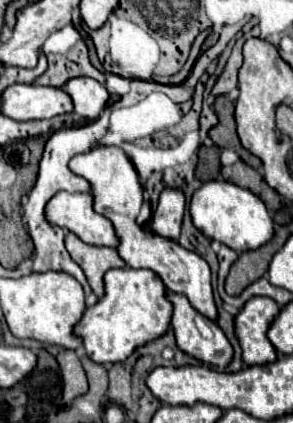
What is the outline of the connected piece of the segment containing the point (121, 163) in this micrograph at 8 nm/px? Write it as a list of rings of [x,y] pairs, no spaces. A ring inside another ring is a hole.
[[[98,146],[90,152],[74,156],[70,160],[70,168],[72,172],[76,172],[78,176],[84,176],[92,184],[94,208],[112,220],[116,234],[120,236],[120,246],[118,246],[120,258],[130,268],[154,270],[164,280],[170,292],[186,296],[200,314],[204,314],[210,320],[218,320],[218,308],[212,294],[212,282],[210,282],[212,274],[210,274],[208,262],[200,258],[198,254],[182,248],[178,242],[164,240],[136,222],[138,208],[142,206],[144,198],[142,198],[138,172],[134,164],[128,160],[128,156],[124,154],[124,150],[116,146]]]

